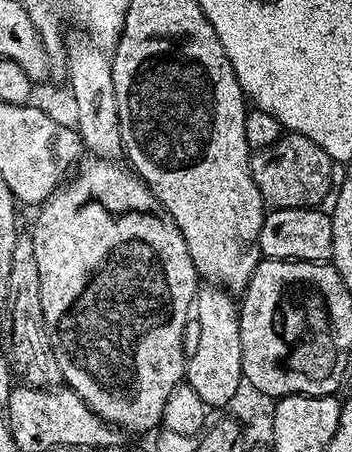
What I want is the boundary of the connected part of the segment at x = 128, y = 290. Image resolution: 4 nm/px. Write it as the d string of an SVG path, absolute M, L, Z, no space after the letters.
M90 157L88 161L85 163L82 161L81 171L77 175L74 173L36 211L37 223L31 227L35 260L39 263L39 296L43 296L43 316L47 324L51 348L55 352L55 360L59 360L64 385L77 393L91 408L91 412L95 412L118 431L153 430L156 426L162 425L161 417L167 408L167 400L173 389L182 385L187 374L185 325L188 322L190 325L191 322L191 311L199 293L199 285L197 286L199 275L175 220L162 208L160 200L150 192L148 186L137 177L136 173L130 172L124 165L117 166L121 164L108 158Z

